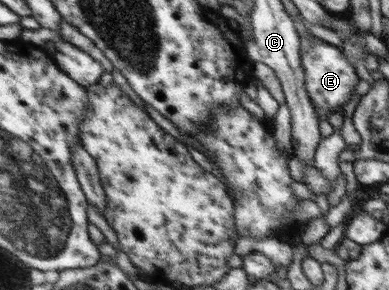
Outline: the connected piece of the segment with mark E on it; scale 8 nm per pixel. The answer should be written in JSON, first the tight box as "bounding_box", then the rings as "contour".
{"bounding_box":[300,38,358,118],"contour":[[[302,38],[300,44],[302,56],[302,68],[306,76],[306,94],[312,100],[318,118],[326,116],[332,110],[340,110],[352,92],[352,88],[358,84],[358,76],[352,70],[346,54],[342,54],[336,46],[323,42],[319,38]]]}

